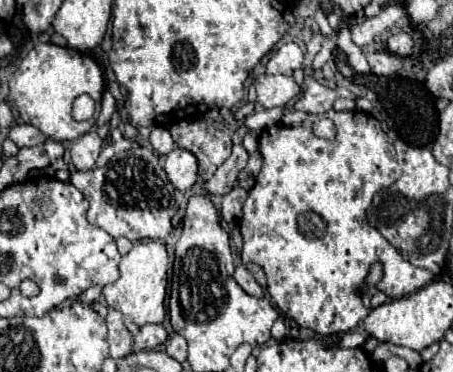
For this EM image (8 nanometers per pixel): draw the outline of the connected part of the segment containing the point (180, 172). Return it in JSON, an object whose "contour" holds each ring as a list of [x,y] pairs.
{"contour":[[[174,148],[168,156],[166,156],[166,174],[168,180],[182,192],[188,192],[198,176],[198,164],[196,164],[196,156],[192,156],[192,152],[184,150],[184,148]]]}

